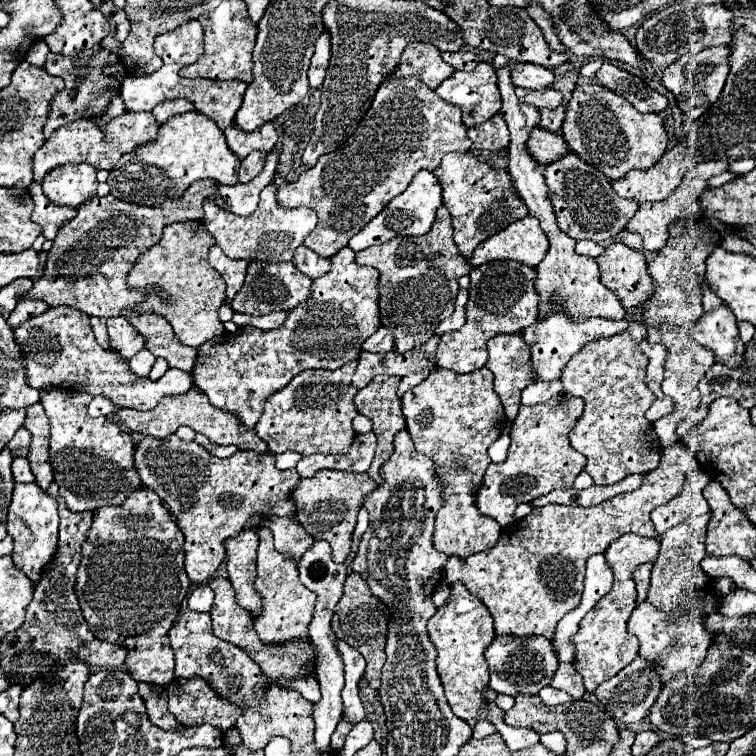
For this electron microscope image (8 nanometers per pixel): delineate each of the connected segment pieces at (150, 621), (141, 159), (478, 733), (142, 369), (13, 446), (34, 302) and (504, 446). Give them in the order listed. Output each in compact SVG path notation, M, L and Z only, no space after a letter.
M140 487L118 507L94 513L92 539L82 543L76 595L98 639L128 649L128 673L142 683L168 685L174 679L174 651L168 631L190 591L184 571L184 535L160 497Z
M188 111L168 119L154 143L146 143L144 147L136 147L136 151L126 153L120 159L120 163L116 163L116 167L110 171L108 185L112 187L112 195L120 201L128 201L136 205L160 205L168 199L180 199L180 195L184 195L184 191L194 181L200 179L212 179L224 185L234 185L238 183L238 167L240 167L240 157L230 147L226 147L222 129L218 129L216 123L204 117L202 113Z
M482 719L482 721L478 721L478 723L474 725L472 737L474 737L474 739L482 739L482 737L494 733L494 731L496 731L496 729L494 729L494 723L490 723L488 719Z
M142 349L142 351L138 351L132 359L128 359L126 363L128 363L128 367L130 367L132 373L136 373L136 375L140 375L140 377L146 377L146 375L150 373L152 365L154 365L154 359L156 359L156 357L154 357L148 349Z
M20 427L16 431L16 435L8 441L8 449L12 451L12 455L16 457L26 457L28 455L28 447L30 447L30 431L26 431L26 427Z
M22 299L22 301L16 305L16 309L8 315L6 321L8 321L10 327L18 327L20 323L24 323L24 321L28 321L28 319L40 315L40 313L46 311L46 309L48 309L48 305L46 305L44 301L40 301L40 299Z
M504 429L504 433L490 445L490 451L488 451L488 455L490 455L490 459L494 461L494 463L500 463L500 461L504 461L506 459L506 451L508 451L508 445L510 445L510 437L508 437L508 431Z

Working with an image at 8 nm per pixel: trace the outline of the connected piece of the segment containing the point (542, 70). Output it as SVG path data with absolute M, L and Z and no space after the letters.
M516 63L512 69L512 83L516 87L528 87L528 89L544 89L552 85L554 73L546 67L536 67L532 63Z

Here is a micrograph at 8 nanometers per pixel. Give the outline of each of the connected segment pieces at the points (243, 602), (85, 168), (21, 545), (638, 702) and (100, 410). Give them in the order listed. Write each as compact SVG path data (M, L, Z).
M242 531L240 535L226 539L226 571L236 593L236 603L258 615L262 609L260 593L254 587L256 581L256 547L258 535L254 531Z
M68 163L64 167L56 167L50 171L50 175L44 177L42 189L52 203L78 207L80 203L96 195L98 189L96 169L88 163L78 165Z
M34 481L16 483L12 493L12 503L8 507L8 535L14 537L14 565L22 569L32 583L38 583L42 567L52 561L58 543L58 501L42 491Z
M638 655L618 675L604 681L594 693L600 699L600 703L606 707L606 711L612 713L612 719L630 725L630 723L640 721L650 711L660 689L662 689L662 683L660 683L660 675L658 675L656 667L652 667L652 663L648 663L646 659L640 659L640 655Z
M94 397L90 401L90 405L88 405L88 413L92 417L98 417L98 415L114 415L116 411L118 411L118 407L112 401L108 401L106 397Z

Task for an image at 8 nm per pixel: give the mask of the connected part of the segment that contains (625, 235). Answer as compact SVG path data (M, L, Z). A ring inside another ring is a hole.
M622 231L622 235L620 235L620 243L628 245L630 249L638 249L638 251L642 251L642 241L640 241L640 235L636 235L636 233Z

